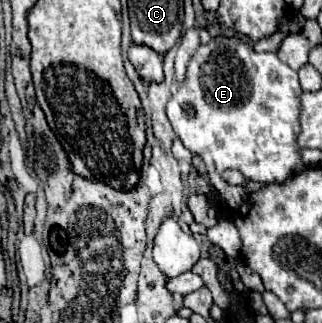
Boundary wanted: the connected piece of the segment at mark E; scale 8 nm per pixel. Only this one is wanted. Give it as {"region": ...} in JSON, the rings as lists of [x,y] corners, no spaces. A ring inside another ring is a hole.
{"region":[[[213,38],[209,44],[199,46],[187,66],[187,78],[183,86],[173,94],[167,104],[167,116],[185,148],[205,160],[209,180],[217,178],[215,186],[221,192],[221,202],[225,208],[237,210],[241,194],[233,186],[227,186],[223,180],[219,180],[223,170],[235,168],[245,176],[245,180],[261,184],[283,184],[305,168],[301,160],[301,148],[297,144],[301,94],[303,90],[299,86],[297,72],[285,62],[281,62],[279,56],[273,52],[255,52],[251,46],[235,38]]]}

